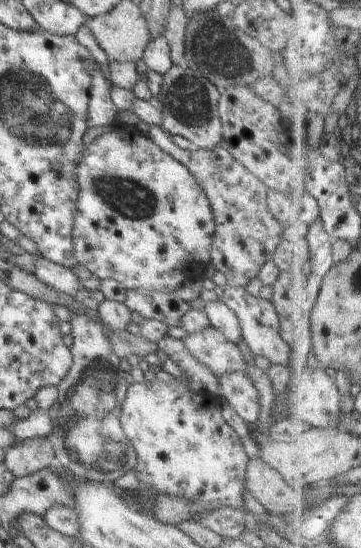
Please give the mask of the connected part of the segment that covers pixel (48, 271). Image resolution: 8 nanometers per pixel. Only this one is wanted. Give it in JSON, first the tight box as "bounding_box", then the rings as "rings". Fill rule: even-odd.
{"bounding_box":[34,254,83,299],"rings":[[[39,254],[37,256],[34,271],[36,277],[55,291],[70,295],[73,299],[78,299],[77,292],[83,285],[81,280],[74,274],[74,271],[57,265]]]}

